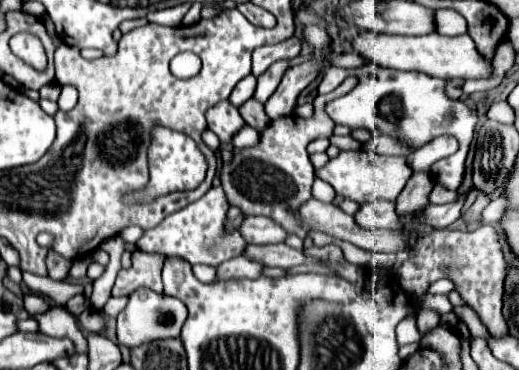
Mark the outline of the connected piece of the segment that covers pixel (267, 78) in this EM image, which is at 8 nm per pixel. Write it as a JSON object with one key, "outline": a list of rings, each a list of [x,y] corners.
{"outline":[[[298,55],[298,57],[294,57],[294,59],[280,59],[280,61],[272,63],[272,65],[258,77],[258,87],[256,87],[254,97],[258,97],[258,101],[266,103],[266,99],[276,91],[282,75],[284,75],[290,67],[294,67],[294,65],[298,65],[298,63],[304,63],[308,57],[310,57],[310,55]]]}

